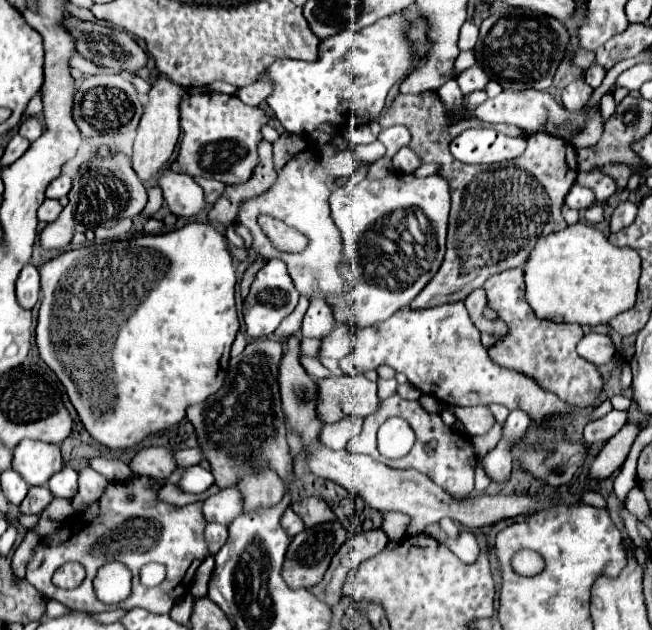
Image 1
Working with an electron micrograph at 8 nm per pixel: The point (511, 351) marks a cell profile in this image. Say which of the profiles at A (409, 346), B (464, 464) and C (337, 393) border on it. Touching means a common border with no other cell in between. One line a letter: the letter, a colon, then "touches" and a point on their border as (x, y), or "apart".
A: touches (529, 378)
B: apart
C: apart

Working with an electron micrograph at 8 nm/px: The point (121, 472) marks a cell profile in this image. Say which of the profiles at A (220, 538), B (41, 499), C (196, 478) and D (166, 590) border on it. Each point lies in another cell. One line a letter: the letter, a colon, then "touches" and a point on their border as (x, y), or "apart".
A: apart
B: apart
C: apart
D: touches (120, 481)

